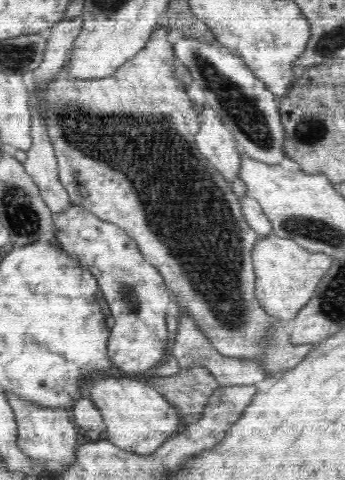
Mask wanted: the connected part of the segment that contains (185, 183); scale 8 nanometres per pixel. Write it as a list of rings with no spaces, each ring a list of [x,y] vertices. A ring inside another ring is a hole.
[[[156,27],[150,35],[145,47],[139,51],[135,57],[125,61],[114,71],[113,75],[106,78],[84,79],[79,80],[67,74],[67,63],[59,70],[56,78],[50,82],[41,82],[35,98],[35,108],[41,113],[41,120],[47,126],[47,136],[54,147],[54,153],[58,160],[60,182],[64,185],[68,196],[75,205],[80,205],[83,209],[91,212],[95,217],[118,226],[128,237],[135,240],[135,243],[143,257],[155,266],[155,269],[161,274],[168,291],[172,295],[172,309],[176,314],[183,317],[189,317],[195,322],[195,326],[205,334],[209,343],[221,355],[228,358],[249,358],[259,362],[268,376],[275,377],[285,371],[293,369],[302,359],[307,357],[307,353],[315,348],[315,344],[305,344],[294,346],[289,340],[289,335],[281,327],[280,321],[270,316],[262,307],[258,300],[255,299],[255,282],[256,275],[252,262],[252,249],[260,237],[246,223],[240,197],[232,192],[232,183],[227,182],[217,169],[199,152],[195,143],[195,134],[199,131],[201,119],[200,113],[193,110],[193,104],[186,93],[186,87],[179,78],[175,78],[172,73],[172,64],[175,62],[174,45],[169,42],[169,32],[167,28]]]

